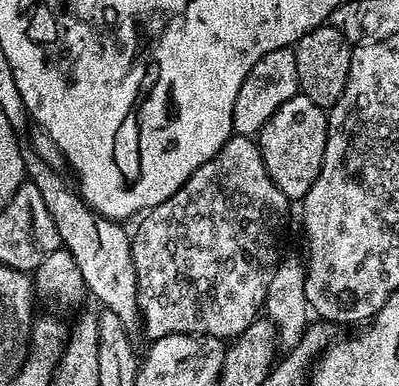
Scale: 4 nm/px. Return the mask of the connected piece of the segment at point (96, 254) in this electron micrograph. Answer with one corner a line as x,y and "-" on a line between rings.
30,160
26,163
26,180
35,183
40,188
40,193
44,196
44,202
55,220
56,228
59,230
59,238
62,239
61,247
74,256
80,272
86,282
86,291
91,297
93,295
102,303
101,307
111,311
114,316
118,316
124,324
124,330
131,337
137,337
140,332
140,313
138,310
138,283
136,282
136,266
132,262
130,253
130,241
132,239
129,231
125,232
123,225
116,220
110,220
95,212
81,195
64,178
61,171
53,169
52,166
39,160

